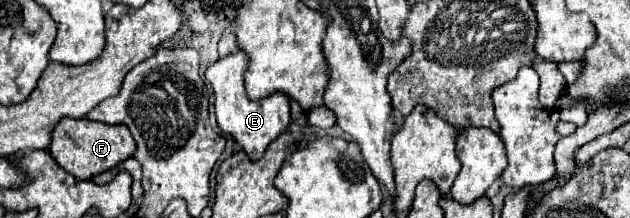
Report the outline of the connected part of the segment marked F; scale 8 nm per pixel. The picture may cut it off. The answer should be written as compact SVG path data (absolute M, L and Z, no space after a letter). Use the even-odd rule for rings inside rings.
M61 119L57 127L53 129L51 143L49 143L49 153L57 161L57 165L65 171L69 171L77 179L93 179L95 175L109 171L117 167L121 161L131 157L135 149L135 141L129 133L129 129L119 127L119 125L105 125L105 123L95 123L89 119Z

